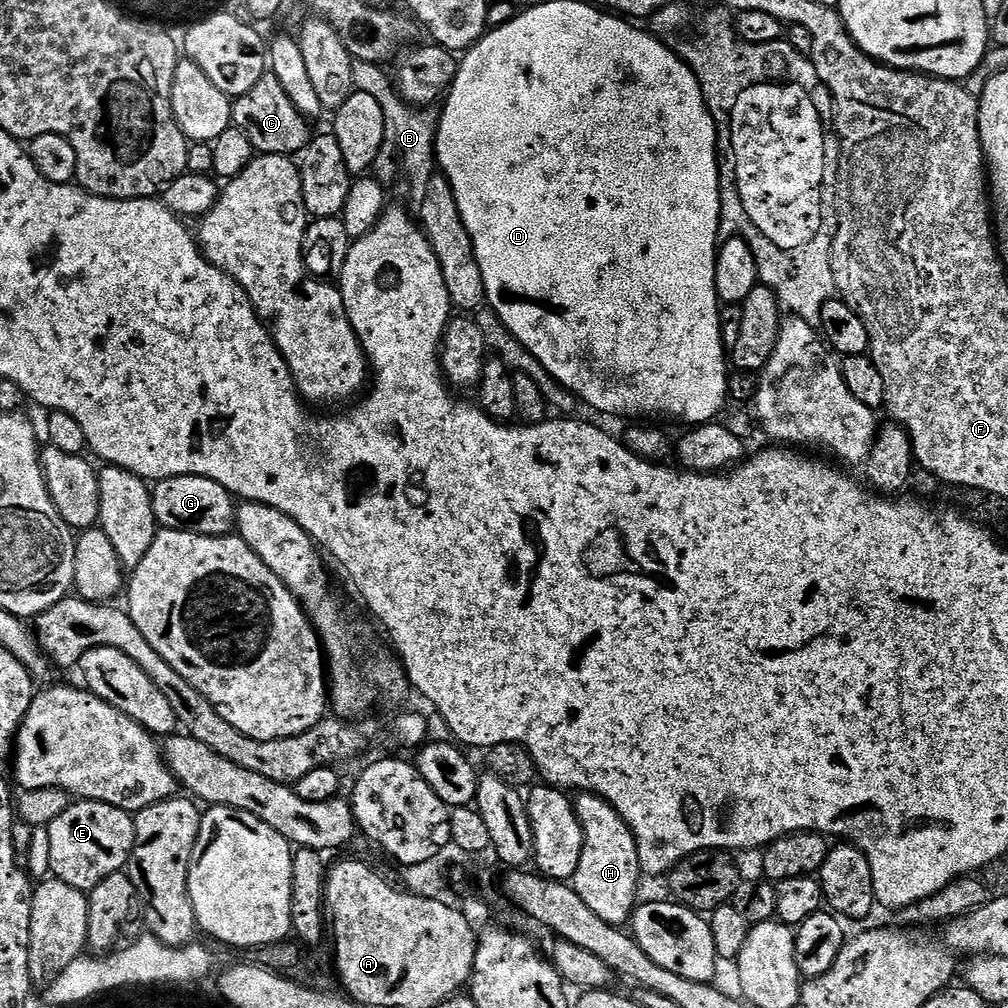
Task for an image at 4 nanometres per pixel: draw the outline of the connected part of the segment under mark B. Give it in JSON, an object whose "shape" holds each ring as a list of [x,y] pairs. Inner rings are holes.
{"shape":[[[352,61],[352,87],[362,94],[370,94],[378,106],[382,106],[382,122],[384,123],[384,141],[378,150],[378,158],[374,165],[375,175],[385,185],[391,185],[391,180],[399,179],[408,188],[413,205],[419,206],[425,201],[426,190],[430,178],[437,171],[436,162],[436,125],[440,122],[441,109],[428,108],[419,112],[411,108],[402,97],[396,93],[390,77],[379,64]]]}

